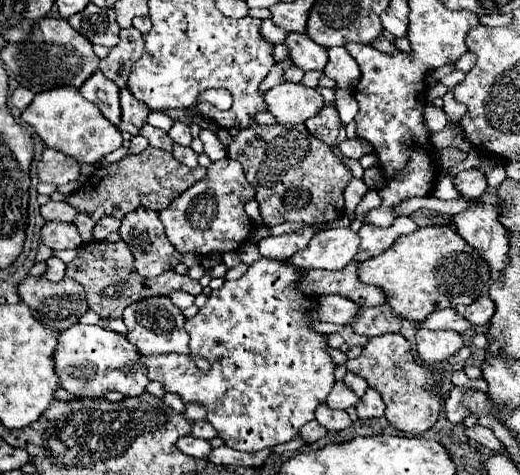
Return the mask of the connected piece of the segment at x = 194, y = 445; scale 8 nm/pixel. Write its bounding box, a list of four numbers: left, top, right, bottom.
[177,436,211,458]

